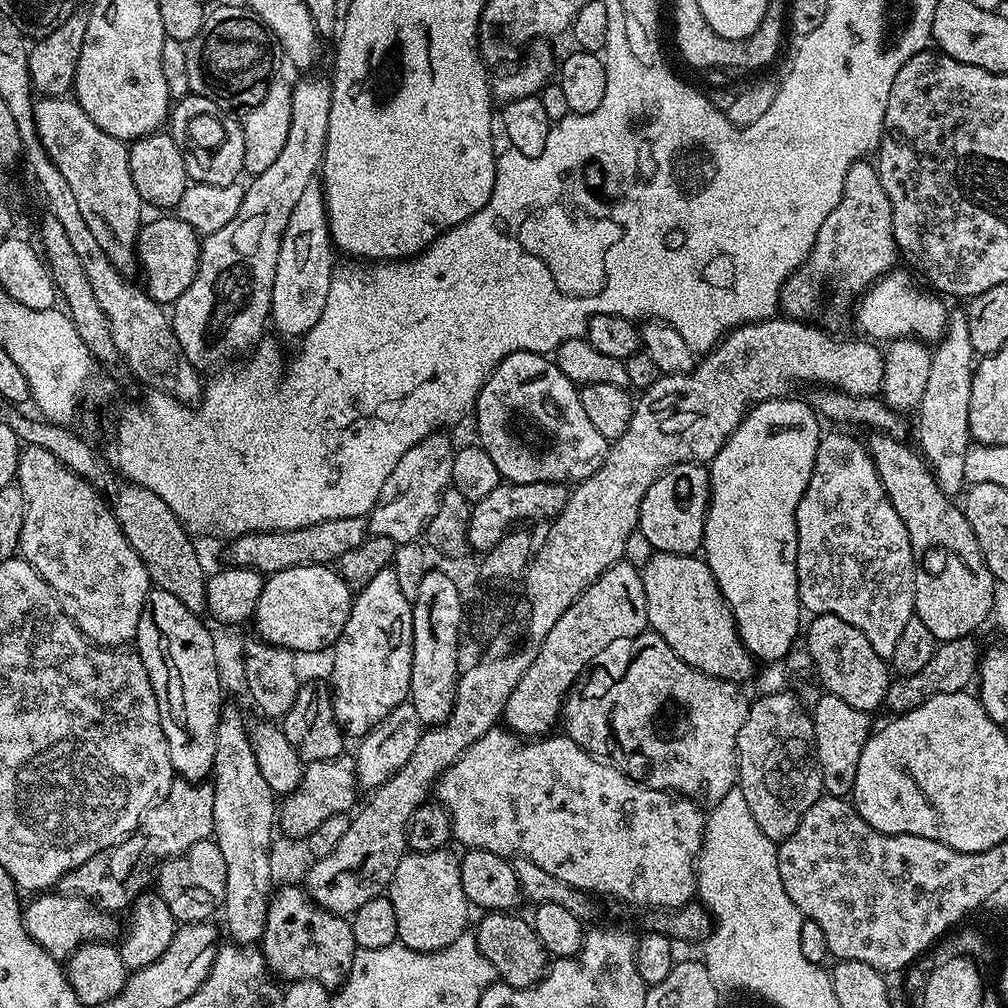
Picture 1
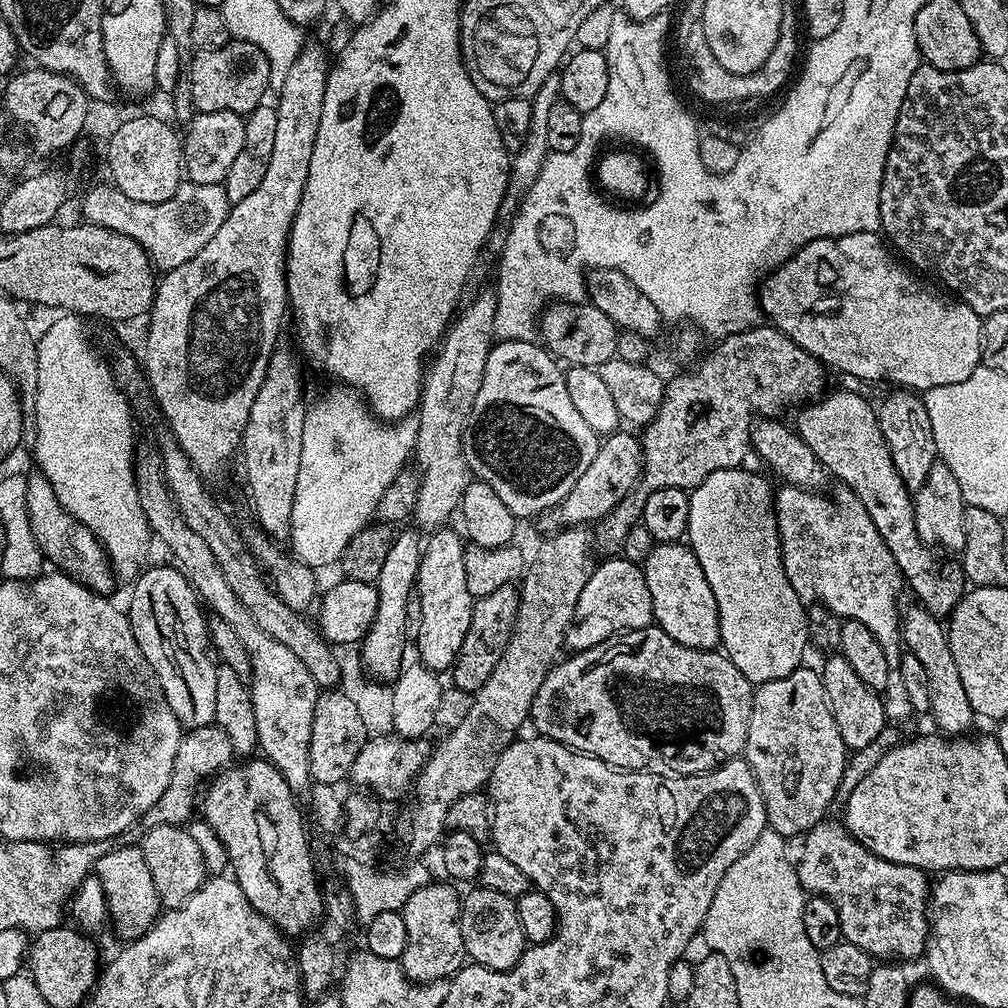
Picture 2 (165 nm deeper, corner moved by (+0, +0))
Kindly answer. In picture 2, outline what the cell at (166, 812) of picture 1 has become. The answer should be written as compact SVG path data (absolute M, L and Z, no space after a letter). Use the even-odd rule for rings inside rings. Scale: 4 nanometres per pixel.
M215 724L187 731L181 737L178 752L175 754L170 786L166 788L158 802L150 808L145 819L157 824L182 826L189 823L188 820L191 818L195 806L196 809L198 806L199 790L197 787L200 783L203 785L209 776L229 767L233 761L231 758L233 759L235 754L229 736L225 734L223 728L219 728Z

